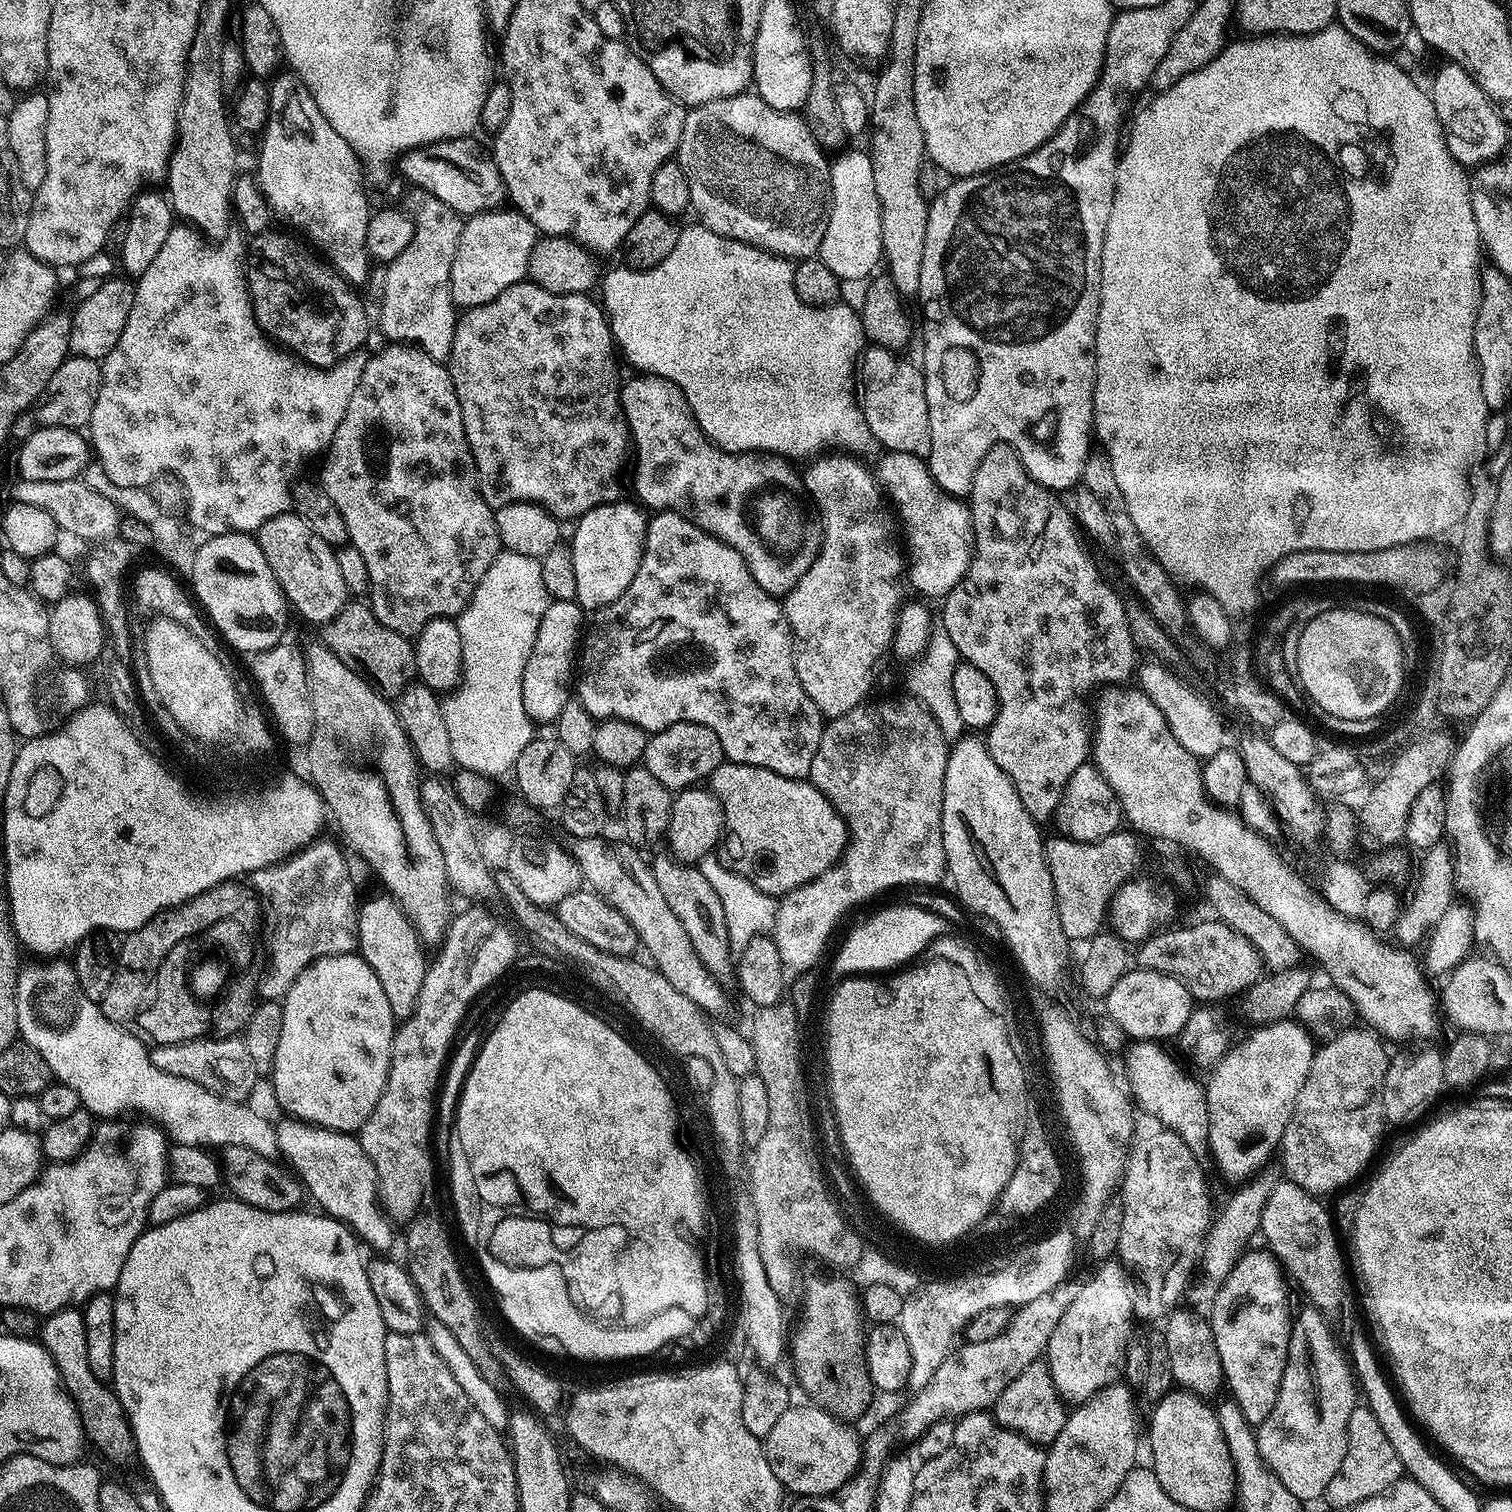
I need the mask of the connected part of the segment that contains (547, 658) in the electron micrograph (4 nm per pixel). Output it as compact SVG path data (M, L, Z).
M552 600L546 614L542 614L532 653L522 674L524 710L529 719L537 725L551 725L555 722L562 706L566 706L570 698L570 689L574 684L574 665L578 660L578 649L582 644L582 629L585 624L585 609L575 600Z

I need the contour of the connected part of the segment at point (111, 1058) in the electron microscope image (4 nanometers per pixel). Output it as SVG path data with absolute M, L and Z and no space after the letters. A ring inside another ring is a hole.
M52 958L49 959L46 963L49 964L32 964L29 966L29 968L28 965L21 967L20 974L19 976L16 977L16 1031L18 1033L19 1039L23 1041L23 1043L29 1044L31 1048L33 1048L34 1050L38 1050L38 1054L42 1054L42 1058L46 1058L46 1066L50 1066L50 1070L52 1071L53 1077L55 1077L55 1079L59 1081L59 1083L65 1084L66 1086L70 1086L70 1090L74 1090L74 1094L78 1094L78 1098L80 1099L81 1105L87 1108L88 1111L91 1112L93 1116L97 1118L120 1118L123 1117L120 1116L123 1114L123 1112L141 1112L141 1114L144 1115L141 1117L147 1118L149 1121L151 1121L153 1125L159 1126L162 1129L165 1137L167 1137L167 1139L171 1141L172 1144L194 1144L205 1150L223 1150L229 1148L230 1146L246 1146L246 1150L254 1150L254 1154L262 1154L266 1158L270 1158L271 1160L276 1160L277 1157L280 1156L280 1147L278 1146L278 1134L276 1133L276 1124L273 1123L273 1121L270 1122L267 1120L266 1117L259 1116L259 1114L256 1113L255 1110L251 1108L250 1106L251 1103L241 1102L239 1100L227 1100L226 1098L222 1098L218 1094L214 1094L210 1090L206 1090L202 1086L198 1086L198 1082L190 1082L189 1078L176 1077L174 1074L166 1074L163 1073L162 1070L158 1070L158 1067L154 1066L154 1062L152 1061L152 1053L150 1051L149 1045L148 1044L147 1046L144 1045L142 1042L144 1040L141 1039L141 1037L137 1035L135 1031L132 1031L133 1033L127 1032L126 1030L128 1029L127 1027L121 1026L119 1023L111 1021L110 1018L106 1018L103 1014L101 1005L97 1003L97 1001L91 1000L90 998L86 998L86 994L82 990L82 986L80 985L80 983L78 982L78 978L76 977L76 969L75 967L73 967L71 963L69 963L69 961L67 964L67 962L64 961L64 958Z

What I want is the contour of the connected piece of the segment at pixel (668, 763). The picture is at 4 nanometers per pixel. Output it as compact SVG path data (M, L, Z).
M679 720L666 730L649 735L642 767L650 770L650 774L654 774L654 778L662 782L662 786L673 790L683 790L707 781L712 771L719 764L725 763L725 760L722 742L718 742L718 734L714 734L710 726Z

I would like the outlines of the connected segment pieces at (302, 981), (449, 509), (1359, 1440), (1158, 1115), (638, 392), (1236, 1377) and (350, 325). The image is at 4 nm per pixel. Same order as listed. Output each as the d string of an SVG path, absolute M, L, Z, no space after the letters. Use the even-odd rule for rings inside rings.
M355 951L322 957L298 974L282 1003L282 1038L278 1038L278 1054L274 1054L270 1077L277 1102L289 1117L335 1132L359 1133L388 1083L392 1037L398 1027L378 974Z
M392 342L380 353L369 355L366 370L362 370L362 378L358 378L358 386L354 386L354 394L350 394L350 406L346 406L346 415L338 422L338 430L334 430L334 438L323 453L324 469L320 472L318 483L326 494L330 494L330 502L338 506L338 514L342 514L342 522L346 522L346 530L351 547L362 554L366 561L366 570L370 570L370 607L373 614L390 630L398 634L414 638L426 626L426 622L437 620L440 616L459 617L464 607L470 602L478 582L482 582L482 574L490 570L494 558L502 551L495 511L482 498L480 485L476 478L476 463L466 438L466 430L462 426L462 410L458 406L458 394L454 390L452 374L441 361L430 358L420 348L403 342Z
M1358 1406L1350 1414L1350 1422L1346 1426L1346 1456L1342 1458L1338 1474L1330 1478L1330 1486L1326 1486L1322 1500L1332 1508L1350 1510L1358 1502L1366 1502L1366 1498L1382 1494L1382 1490L1394 1486L1394 1482L1404 1475L1404 1464L1394 1446L1390 1446L1390 1438L1386 1438L1382 1426L1378 1426L1378 1418L1374 1418L1367 1406Z
M1135 1041L1126 1056L1127 1089L1135 1103L1167 1131L1178 1133L1194 1154L1196 1161L1205 1163L1211 1152L1209 1150L1209 1110L1205 1102L1204 1088L1196 1085L1195 1080L1174 1060L1157 1041ZM1160 1084L1183 1084L1190 1088L1190 1096L1160 1096Z
M661 376L633 377L621 387L620 401L634 445L634 460L636 456L635 499L645 509L652 510L657 507L656 499L665 496L672 500L675 511L692 520L703 532L718 537L734 550L750 548L746 521L739 516L744 492L771 479L797 484L803 489L803 473L796 470L789 457L776 453L723 452L698 426L680 387Z
M1245 1251L1221 1283L1210 1315L1214 1346L1218 1346L1218 1358L1222 1358L1227 1391L1232 1391L1229 1392L1231 1400L1253 1426L1270 1418L1286 1370L1294 1319L1293 1309L1288 1309L1287 1283L1280 1261L1271 1252Z
M276 231L255 233L249 239L252 241L247 241L246 244L248 293L260 328L273 341L279 342L287 351L316 368L329 368L331 364L338 363L351 352L361 351L368 340L368 312L364 309L359 294L348 285L351 283L341 276L327 259L317 255L303 239L295 240L284 232Z

